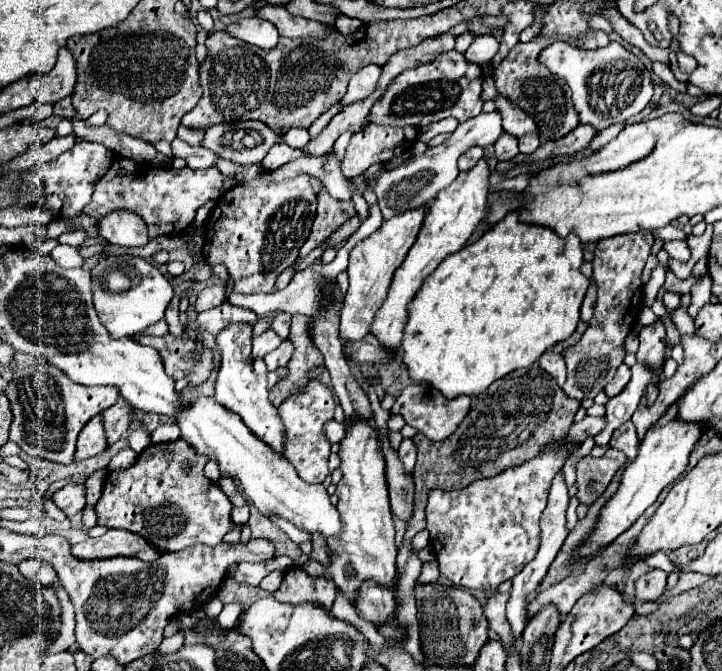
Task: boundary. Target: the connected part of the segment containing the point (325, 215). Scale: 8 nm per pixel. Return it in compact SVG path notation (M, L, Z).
M325 189L317 195L319 207L313 221L313 229L305 245L301 247L301 257L309 255L315 247L319 247L339 225L343 225L347 219L355 215L353 201L337 201L333 199Z

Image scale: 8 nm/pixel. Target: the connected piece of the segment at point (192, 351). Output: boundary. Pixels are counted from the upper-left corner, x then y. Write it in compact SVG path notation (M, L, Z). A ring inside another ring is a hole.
M173 335L139 337L139 341L159 351L165 371L173 379L189 377L189 383L199 387L201 383L207 381L207 377L213 369L213 367L195 367L199 351L197 351L195 339L191 339L187 335L181 335L181 337L173 337Z

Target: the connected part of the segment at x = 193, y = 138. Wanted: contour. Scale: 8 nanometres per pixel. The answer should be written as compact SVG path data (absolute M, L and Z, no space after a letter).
M179 125L179 131L177 131L177 137L187 141L189 145L201 145L201 139L203 139L203 131L199 129L187 129L183 125Z

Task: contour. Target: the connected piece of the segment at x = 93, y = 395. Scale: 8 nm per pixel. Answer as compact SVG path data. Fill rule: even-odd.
M45 365L41 369L15 369L13 379L5 387L9 397L13 423L11 441L17 443L31 457L69 465L73 463L75 441L85 423L117 403L119 393L115 387L85 387L73 383L61 369Z

